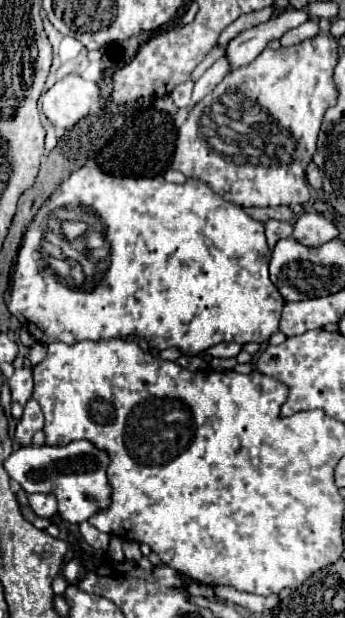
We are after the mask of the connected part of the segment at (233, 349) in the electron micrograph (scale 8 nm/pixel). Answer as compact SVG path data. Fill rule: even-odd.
M219 343L219 345L211 347L211 349L207 349L207 353L211 357L223 357L223 359L227 359L227 357L237 357L241 349L243 347L239 343Z

